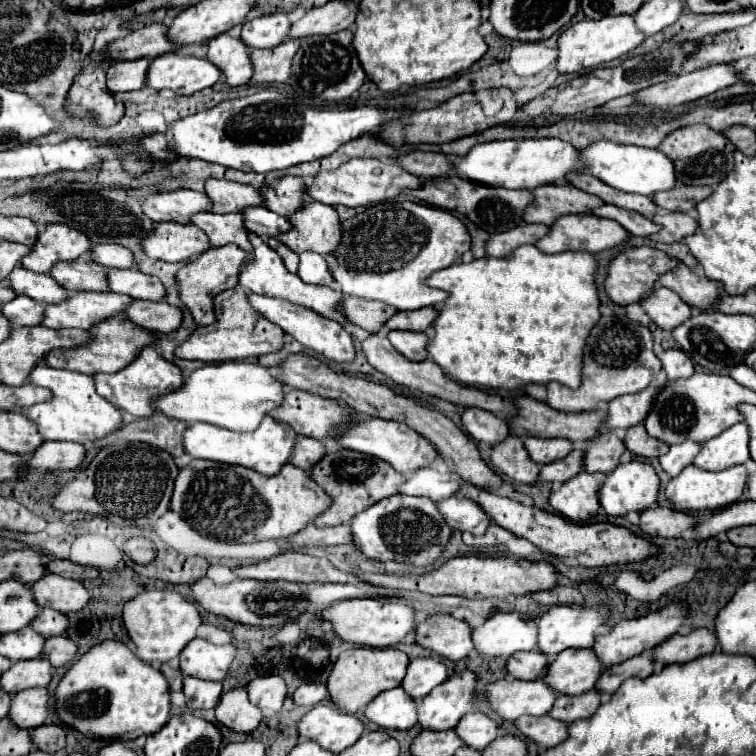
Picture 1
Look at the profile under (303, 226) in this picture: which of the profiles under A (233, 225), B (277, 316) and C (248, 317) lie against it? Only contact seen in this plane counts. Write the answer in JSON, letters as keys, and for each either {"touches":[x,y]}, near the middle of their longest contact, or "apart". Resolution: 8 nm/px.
{"A":"apart","B":"apart","C":"apart"}

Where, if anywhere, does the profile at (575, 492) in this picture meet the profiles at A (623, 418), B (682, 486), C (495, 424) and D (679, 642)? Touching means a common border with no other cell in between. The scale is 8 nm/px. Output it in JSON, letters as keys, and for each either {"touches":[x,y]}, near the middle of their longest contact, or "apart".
{"A":"apart","B":"apart","C":"apart","D":"apart"}

